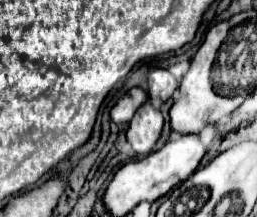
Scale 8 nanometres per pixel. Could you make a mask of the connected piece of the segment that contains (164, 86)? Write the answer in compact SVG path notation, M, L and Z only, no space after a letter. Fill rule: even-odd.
M153 69L149 73L149 97L167 101L177 89L177 79L167 69Z

